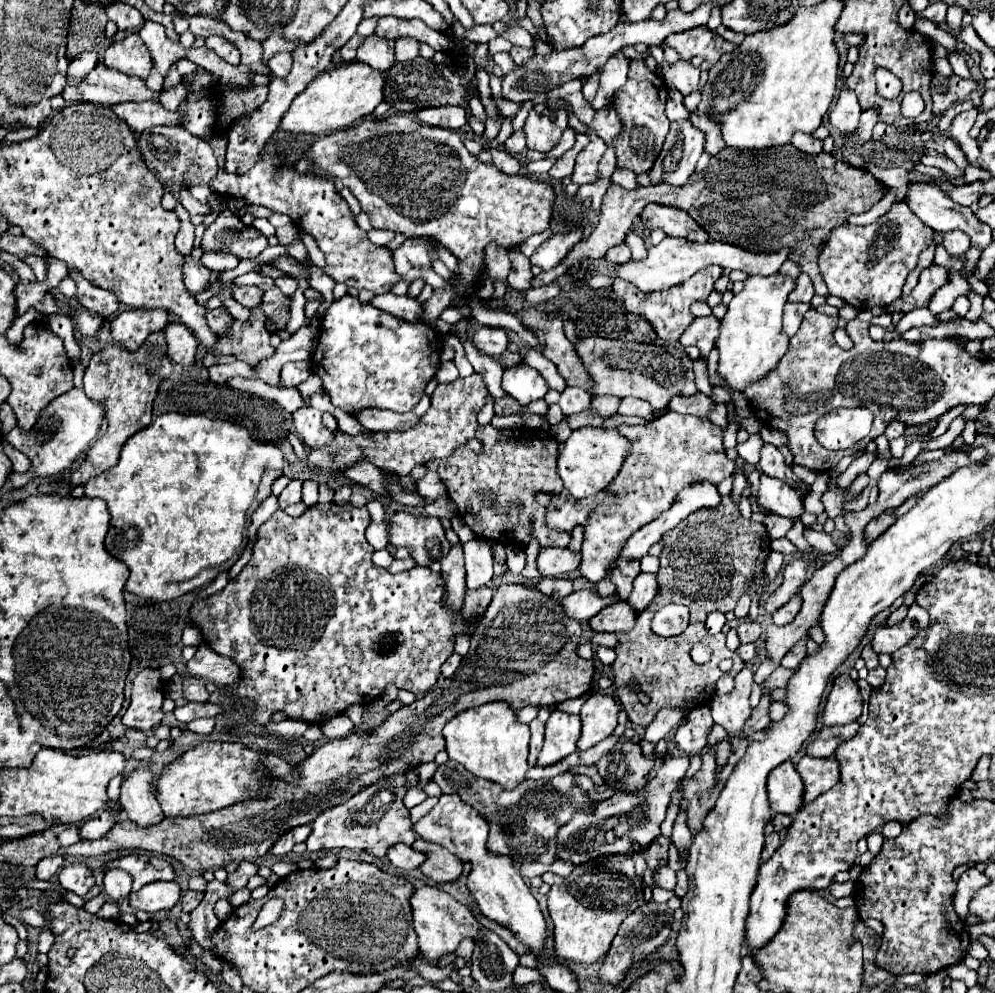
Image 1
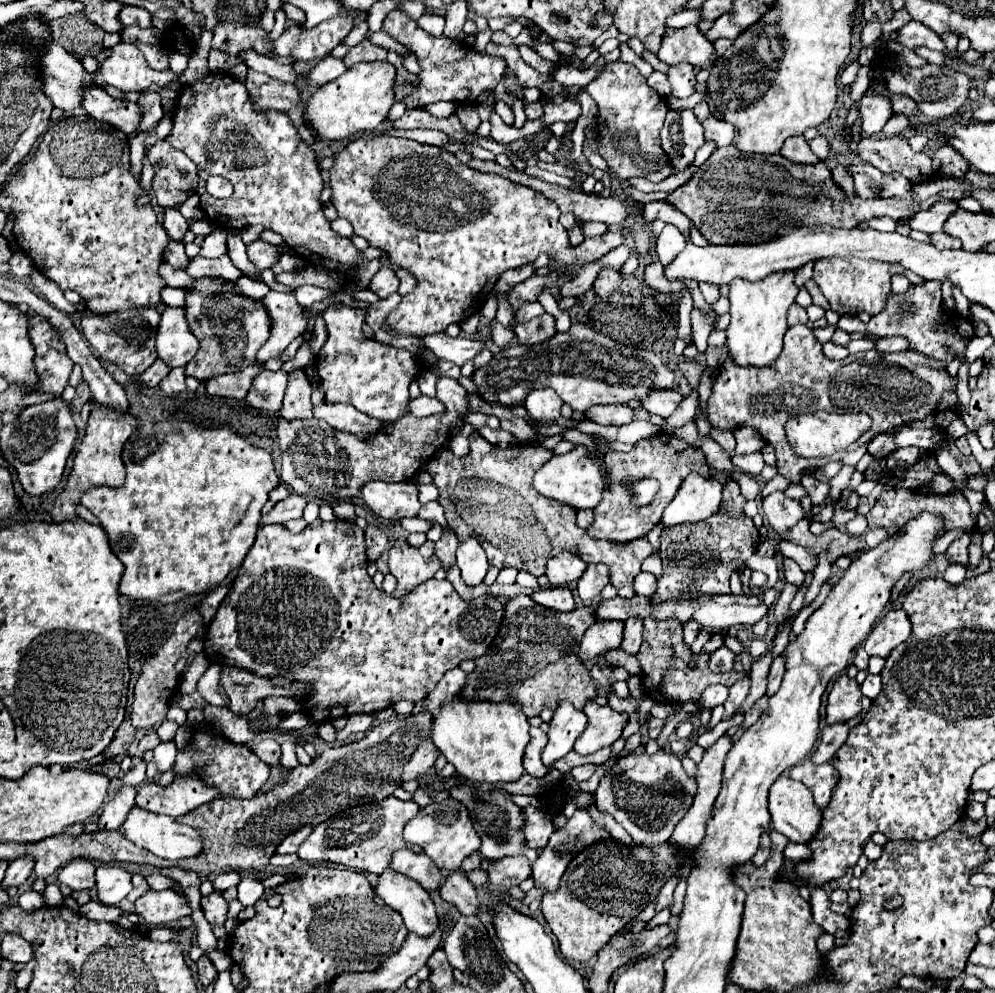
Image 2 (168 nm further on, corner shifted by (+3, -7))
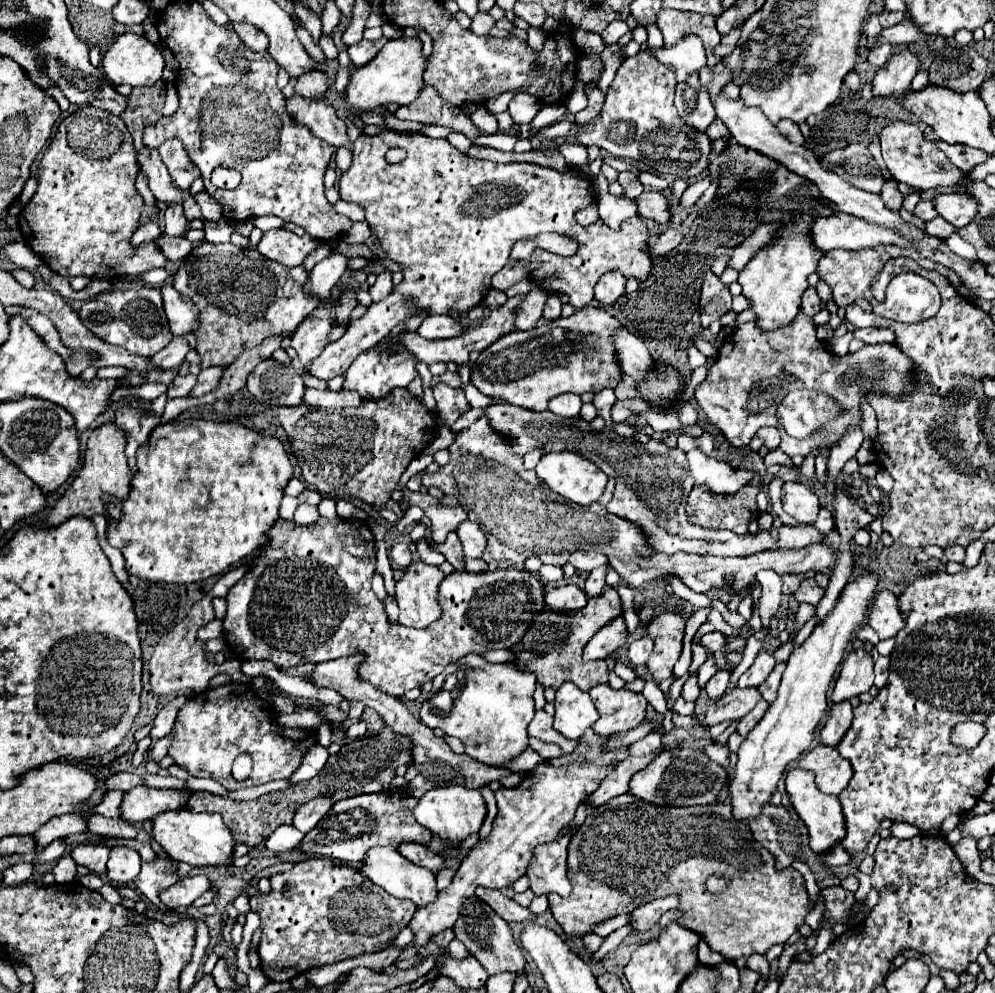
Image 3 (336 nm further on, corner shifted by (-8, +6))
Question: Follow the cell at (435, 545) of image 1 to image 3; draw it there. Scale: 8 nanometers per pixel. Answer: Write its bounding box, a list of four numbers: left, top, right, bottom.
[396,559,444,629]

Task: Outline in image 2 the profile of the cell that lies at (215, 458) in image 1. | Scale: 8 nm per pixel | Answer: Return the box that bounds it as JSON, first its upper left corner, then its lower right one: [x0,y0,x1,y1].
[81,420,279,604]

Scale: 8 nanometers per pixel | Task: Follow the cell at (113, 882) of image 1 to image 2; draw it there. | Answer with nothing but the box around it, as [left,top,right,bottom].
[97,866,131,906]

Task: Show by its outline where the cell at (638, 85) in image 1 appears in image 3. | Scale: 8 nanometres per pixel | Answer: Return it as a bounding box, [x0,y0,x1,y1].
[576,51,710,177]

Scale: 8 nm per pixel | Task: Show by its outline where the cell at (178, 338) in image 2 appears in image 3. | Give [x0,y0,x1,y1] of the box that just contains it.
[162,285,200,337]

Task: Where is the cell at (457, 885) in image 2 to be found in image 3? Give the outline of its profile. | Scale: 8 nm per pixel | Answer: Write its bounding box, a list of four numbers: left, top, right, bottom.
[476,887,532,921]

